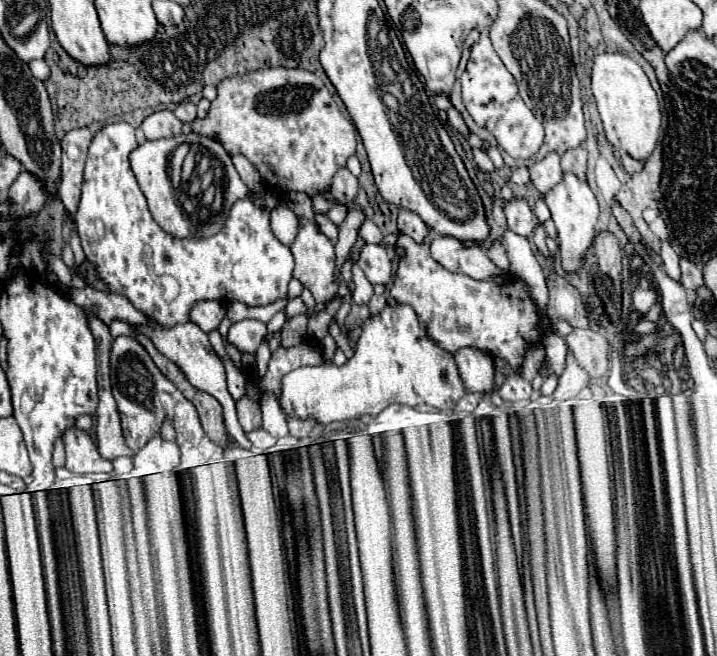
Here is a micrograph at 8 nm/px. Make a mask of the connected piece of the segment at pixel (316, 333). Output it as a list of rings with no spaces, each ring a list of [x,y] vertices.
[[[339,299],[333,301],[333,303],[329,303],[327,311],[323,311],[323,313],[319,313],[317,317],[311,317],[311,319],[309,319],[309,325],[307,325],[307,333],[309,333],[309,337],[321,341],[321,339],[327,335],[327,323],[333,319],[337,305],[339,305]]]

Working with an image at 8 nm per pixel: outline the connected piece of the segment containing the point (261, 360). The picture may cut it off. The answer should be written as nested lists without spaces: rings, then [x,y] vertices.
[[[263,341],[263,343],[259,345],[259,349],[257,349],[257,379],[261,379],[261,375],[265,375],[269,357],[271,357],[269,345],[267,345],[267,341]]]

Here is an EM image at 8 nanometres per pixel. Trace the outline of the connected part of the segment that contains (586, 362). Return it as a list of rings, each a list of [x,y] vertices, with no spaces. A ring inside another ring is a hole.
[[[591,329],[575,331],[565,338],[575,361],[591,375],[603,377],[609,369],[609,343],[603,335]]]

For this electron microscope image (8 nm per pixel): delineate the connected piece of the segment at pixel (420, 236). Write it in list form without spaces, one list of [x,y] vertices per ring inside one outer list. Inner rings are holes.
[[[401,209],[399,211],[399,233],[413,237],[417,243],[423,243],[423,239],[429,235],[427,225],[421,221],[421,217],[409,209]]]

